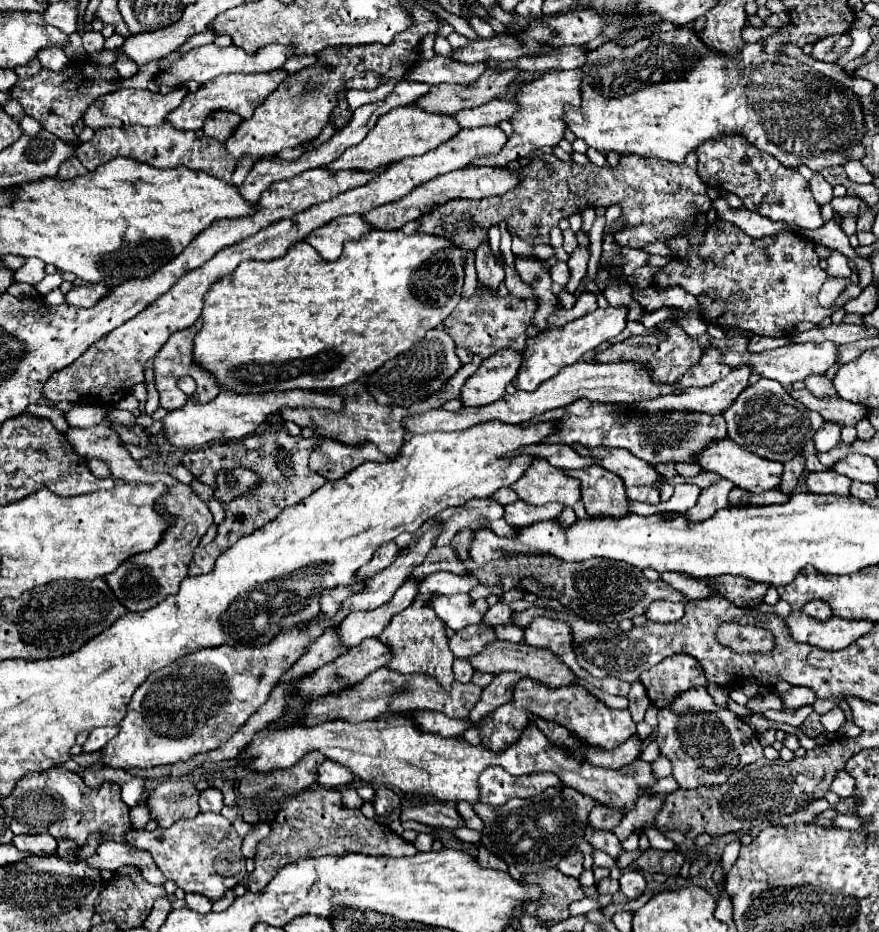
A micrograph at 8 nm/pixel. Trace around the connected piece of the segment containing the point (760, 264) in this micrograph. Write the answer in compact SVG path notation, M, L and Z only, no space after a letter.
M715 220L713 224L707 226L707 234L701 246L691 246L685 240L685 234L679 234L679 238L669 240L667 244L675 252L675 260L667 264L661 274L655 276L655 286L685 288L687 292L697 296L701 304L701 318L707 324L715 324L719 328L739 328L759 336L789 336L799 322L809 320L813 324L819 324L823 318L831 316L835 310L843 308L849 300L857 298L863 292L861 284L853 282L829 308L823 308L817 300L817 294L825 282L825 270L821 270L817 254L807 254L809 248L805 248L805 244L809 244L809 240L791 230L781 230L773 236L751 238L735 224L725 220Z

